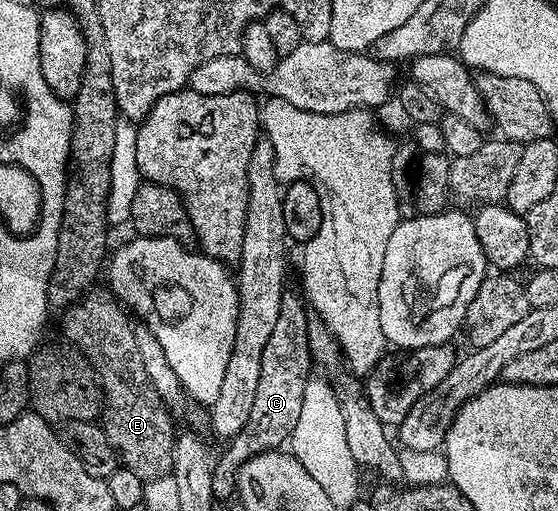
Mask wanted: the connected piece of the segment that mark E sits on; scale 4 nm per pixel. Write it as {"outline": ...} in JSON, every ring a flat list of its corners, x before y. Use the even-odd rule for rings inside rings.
{"outline":[[96,286,85,292,77,304,67,309,63,315,65,318,62,320,62,327,77,344,80,344,79,353,92,364,92,370,96,372,96,379,99,381,104,398,102,427,108,435,109,443,118,453,123,467,134,470,134,474,138,474,138,478,144,481,169,475,172,471,172,451,178,428,172,425,172,416,168,413,171,412,169,405,160,399,160,395,156,393,151,380,148,379,148,371,144,369,144,363,138,354,138,346,134,342,132,324,127,316,129,313,107,287,100,287]]}

